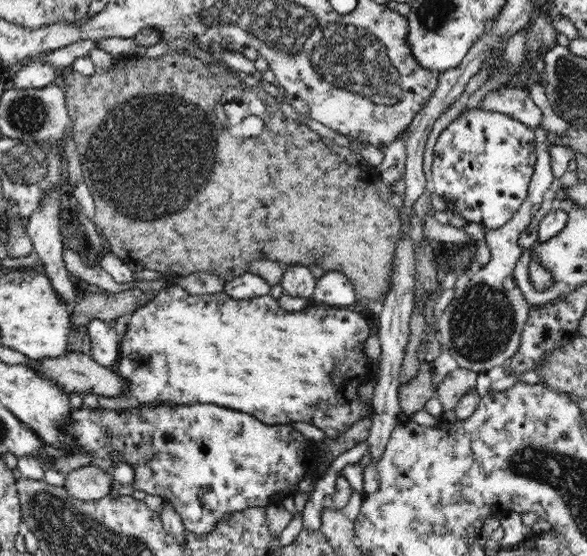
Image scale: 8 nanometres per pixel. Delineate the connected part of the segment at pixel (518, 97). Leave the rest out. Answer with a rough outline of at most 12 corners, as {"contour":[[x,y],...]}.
{"contour":[[502,85],[477,108],[514,117],[531,129],[542,110],[529,90]]}

